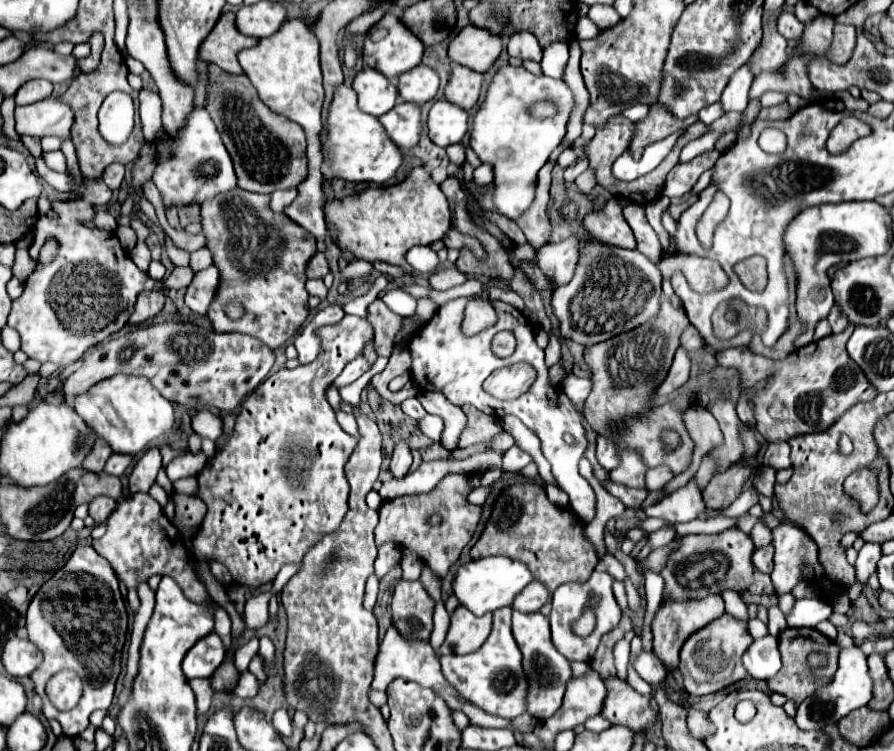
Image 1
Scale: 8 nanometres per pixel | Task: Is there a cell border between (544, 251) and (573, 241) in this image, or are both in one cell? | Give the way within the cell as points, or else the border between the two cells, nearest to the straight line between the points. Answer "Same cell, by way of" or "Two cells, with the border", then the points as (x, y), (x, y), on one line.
Same cell, by way of (558, 251)

